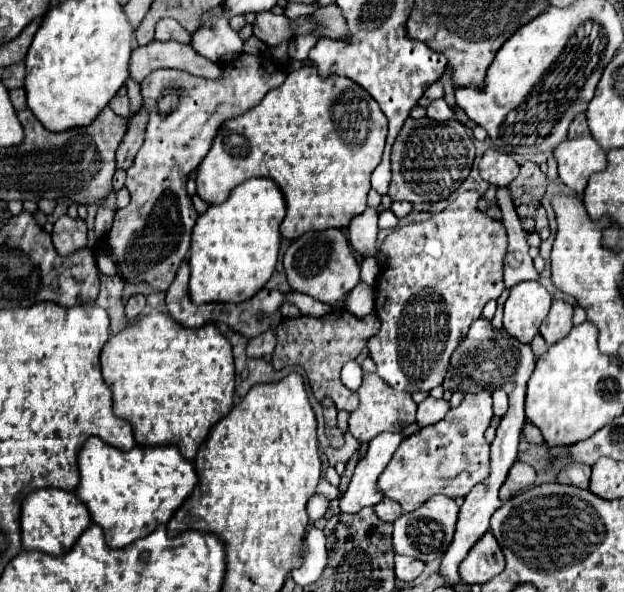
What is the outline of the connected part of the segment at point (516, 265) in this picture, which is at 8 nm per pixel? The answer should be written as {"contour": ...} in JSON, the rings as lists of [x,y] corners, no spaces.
{"contour":[[[508,186],[498,188],[496,200],[498,200],[498,206],[502,210],[502,222],[504,222],[506,232],[508,232],[508,254],[504,260],[506,288],[512,288],[514,284],[518,284],[522,280],[538,280],[540,274],[536,272],[533,259],[528,254],[528,248],[530,248],[526,242],[528,234],[522,230],[522,224],[520,224],[516,210],[514,210]]]}

